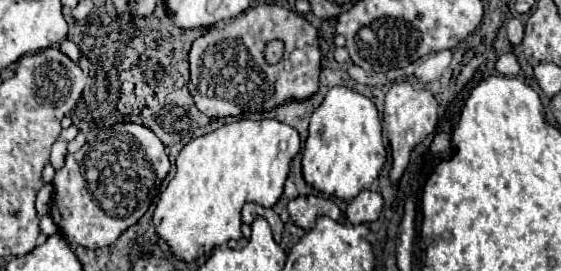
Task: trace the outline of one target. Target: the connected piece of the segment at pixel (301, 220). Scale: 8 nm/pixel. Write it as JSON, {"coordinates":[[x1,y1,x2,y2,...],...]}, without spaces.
{"coordinates":[[300,195,296,199,290,199,288,201,288,213,290,213,292,221,298,227,304,227,306,231,314,227,318,215,328,215,338,223,346,221,340,207,332,199,318,197,318,195]]}

